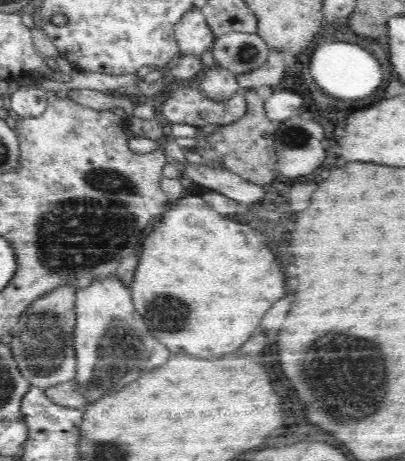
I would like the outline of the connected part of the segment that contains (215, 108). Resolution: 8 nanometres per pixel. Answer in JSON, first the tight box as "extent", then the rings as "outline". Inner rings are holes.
{"extent":[161,84,247,128],"outline":[[[197,84],[170,90],[165,98],[161,112],[163,122],[167,124],[190,124],[202,128],[207,124],[228,125],[237,122],[246,114],[247,100],[245,91],[240,90],[224,102],[210,100]]]}

